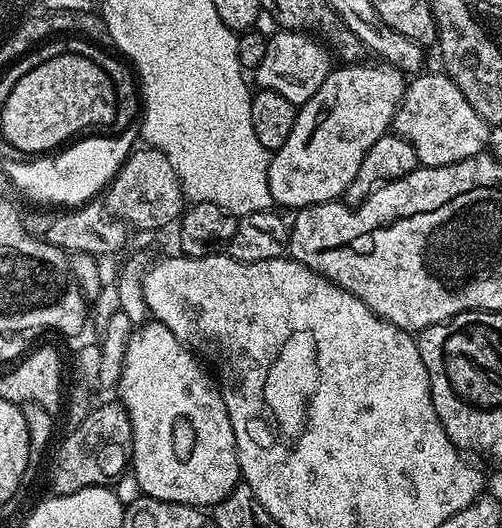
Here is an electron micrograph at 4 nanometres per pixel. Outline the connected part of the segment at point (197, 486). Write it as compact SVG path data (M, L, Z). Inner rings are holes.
M145 322L142 329L133 330L129 338L127 362L118 386L118 402L126 409L132 426L130 471L136 474L137 485L149 499L211 509L241 482L230 413L226 413L217 380L209 372L208 376L203 366L205 364L161 323Z

